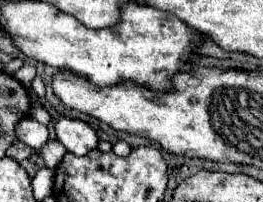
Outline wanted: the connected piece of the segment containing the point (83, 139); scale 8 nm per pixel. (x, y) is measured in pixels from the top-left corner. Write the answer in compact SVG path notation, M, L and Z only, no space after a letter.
M40 98L39 103L52 115L55 119L56 135L58 135L58 141L74 155L86 155L88 151L96 149L98 145L98 135L96 131L80 121L80 119L66 119L62 115L58 115L58 112L49 105L49 101L46 98Z

